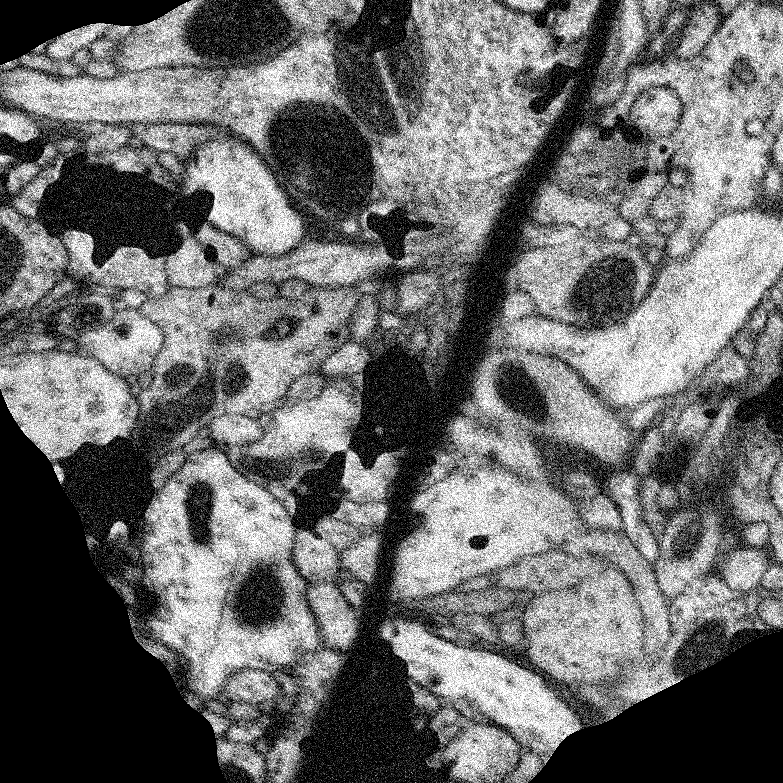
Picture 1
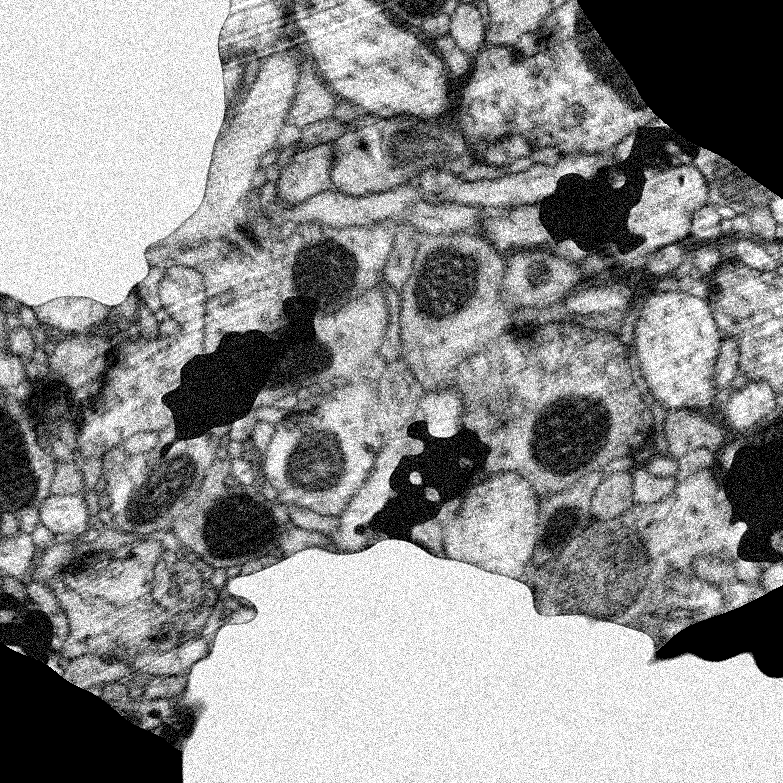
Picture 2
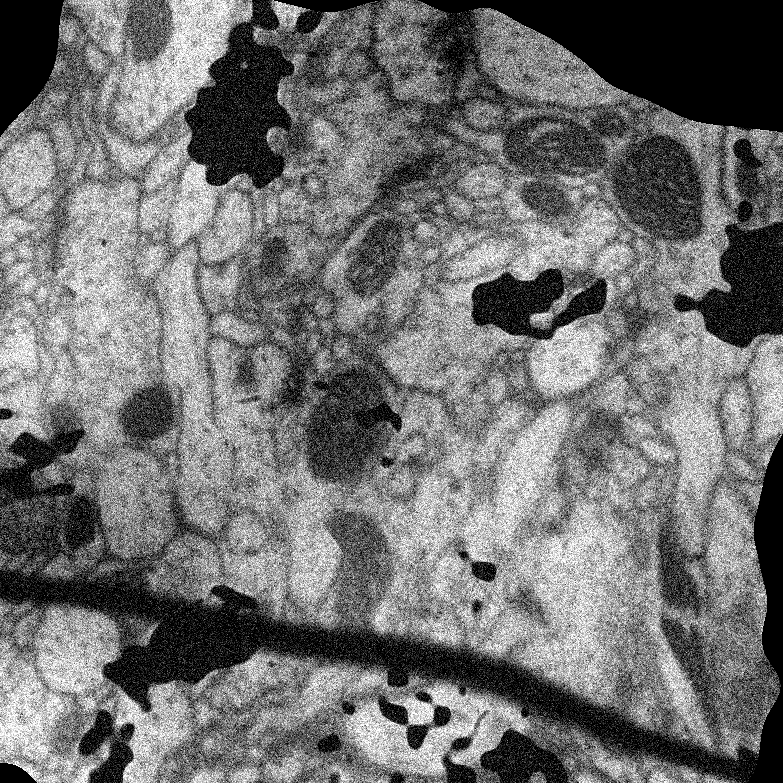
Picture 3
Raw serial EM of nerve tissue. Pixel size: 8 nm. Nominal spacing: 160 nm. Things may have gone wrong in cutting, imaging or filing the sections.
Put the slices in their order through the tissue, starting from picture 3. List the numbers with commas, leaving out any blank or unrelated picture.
3, 2, 1

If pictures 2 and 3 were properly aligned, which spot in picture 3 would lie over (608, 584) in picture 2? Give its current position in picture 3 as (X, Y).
(1, 509)

